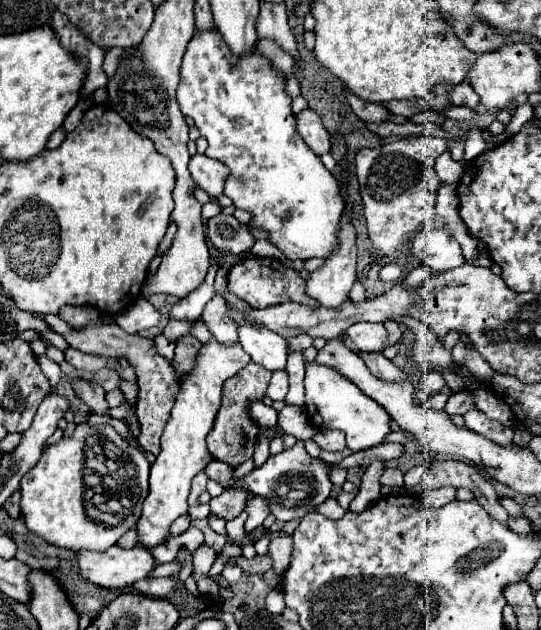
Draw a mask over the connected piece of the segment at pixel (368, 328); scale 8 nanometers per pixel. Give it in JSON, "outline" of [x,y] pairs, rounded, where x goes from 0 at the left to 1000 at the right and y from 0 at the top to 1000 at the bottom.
{"outline":[[[664,510],[664,513],[652,513],[638,529],[656,541],[660,554],[671,554],[671,557],[708,557],[715,544],[715,525],[708,513]]]}

